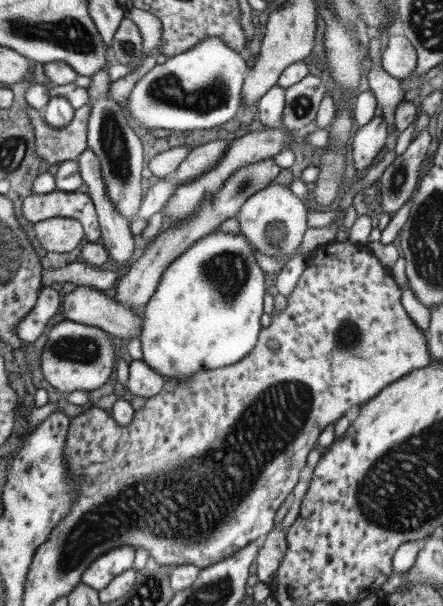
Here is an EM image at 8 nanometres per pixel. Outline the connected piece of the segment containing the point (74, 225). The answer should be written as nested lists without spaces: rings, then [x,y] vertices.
[[[54,217],[42,220],[33,228],[36,240],[50,252],[70,252],[85,236],[81,222],[76,219]]]

